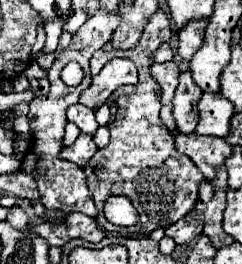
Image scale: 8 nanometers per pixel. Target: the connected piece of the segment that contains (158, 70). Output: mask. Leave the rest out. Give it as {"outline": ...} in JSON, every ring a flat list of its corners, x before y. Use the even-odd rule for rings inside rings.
{"outline":[[166,61,166,63,152,63,150,65,150,73,152,77,158,81,160,89,162,89,162,111,160,111,160,119,162,123,174,131,176,123,172,117,172,97,174,97,174,89,178,85,178,65,174,61]]}

